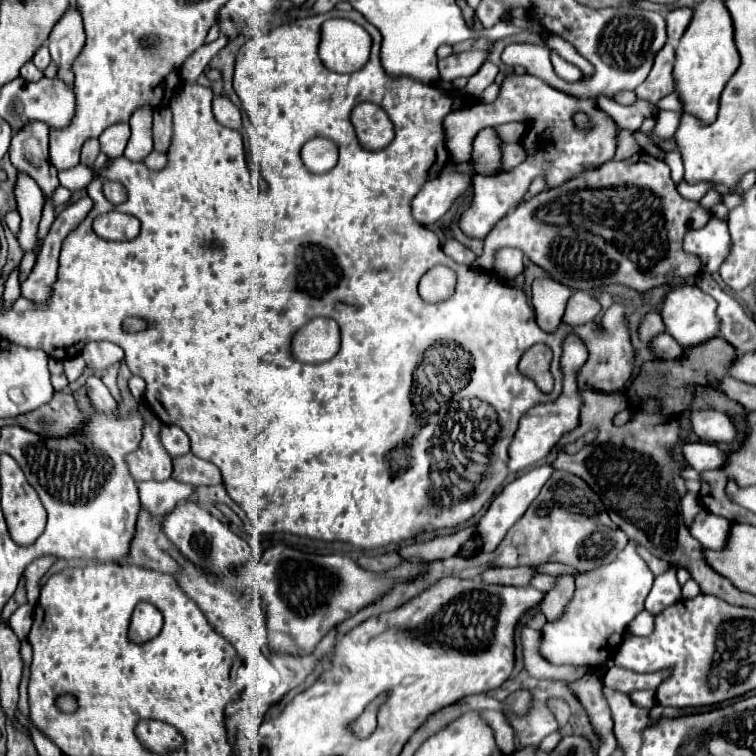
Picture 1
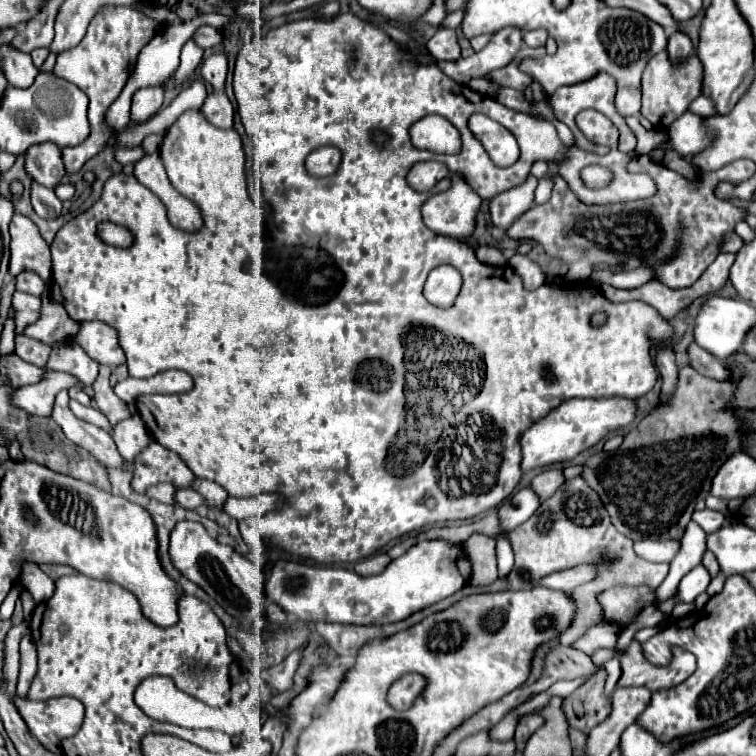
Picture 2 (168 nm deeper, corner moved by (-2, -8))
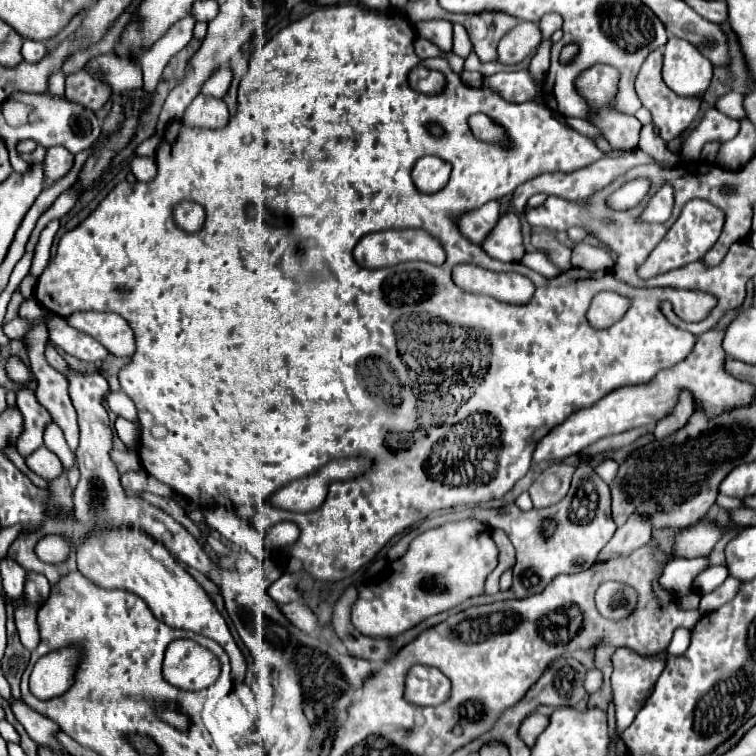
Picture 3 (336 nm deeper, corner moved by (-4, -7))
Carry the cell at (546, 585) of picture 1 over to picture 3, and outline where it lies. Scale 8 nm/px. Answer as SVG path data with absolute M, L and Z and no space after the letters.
M695 557L695 559L673 559L663 575L661 585L673 591L677 597L689 595L693 591L693 581L699 573L709 567L709 557Z

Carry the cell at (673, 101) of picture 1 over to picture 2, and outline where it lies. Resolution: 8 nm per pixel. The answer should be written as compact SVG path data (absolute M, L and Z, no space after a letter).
M699 96L699 98L695 98L695 102L691 102L689 110L691 110L693 114L699 114L701 118L707 118L707 116L715 114L715 108L713 108L711 100L709 100L709 98L705 98L705 96Z

